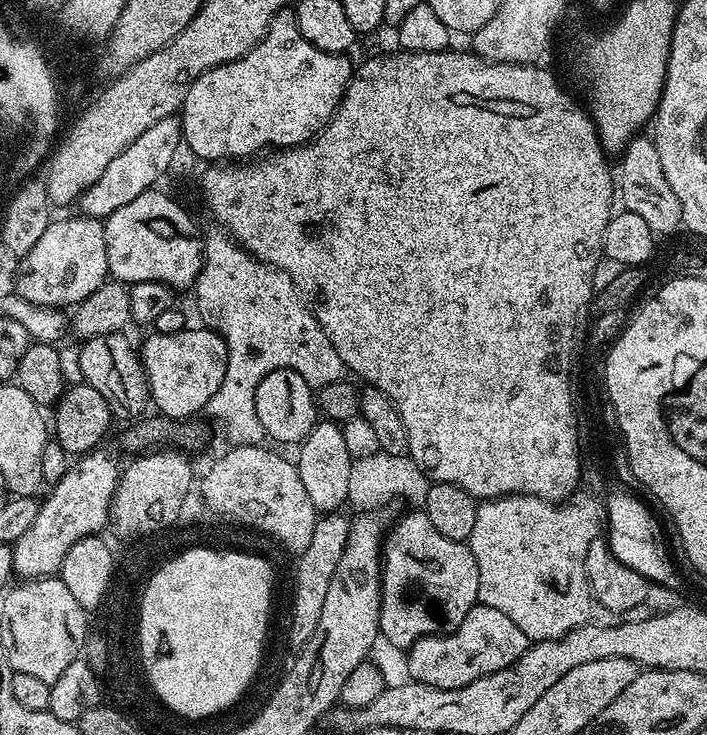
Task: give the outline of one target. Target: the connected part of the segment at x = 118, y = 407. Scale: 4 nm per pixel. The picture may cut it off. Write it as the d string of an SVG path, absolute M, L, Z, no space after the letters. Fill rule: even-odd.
M113 334L110 336L95 336L80 344L82 358L82 374L84 383L94 386L102 398L110 406L113 417L117 421L132 422L141 415L144 407L149 407L148 379L144 373L144 363L140 361L140 353L127 340L127 335Z

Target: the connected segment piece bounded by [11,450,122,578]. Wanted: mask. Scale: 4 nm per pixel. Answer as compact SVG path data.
M105 450L84 453L69 467L68 473L51 485L48 501L40 505L29 530L11 545L12 571L20 578L56 576L66 558L66 550L87 536L103 533L110 524L110 509L116 487L120 485L121 465Z

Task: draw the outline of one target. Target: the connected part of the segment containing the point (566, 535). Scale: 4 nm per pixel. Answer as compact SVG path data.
M576 494L571 497L570 502L556 503L551 500L542 500L537 496L497 496L494 500L486 500L477 503L478 515L474 518L474 530L470 533L467 545L474 554L474 562L478 562L478 601L486 606L494 606L501 614L506 614L522 634L528 636L529 641L539 642L541 640L561 640L567 632L580 628L583 624L601 624L602 626L614 626L618 622L617 613L611 612L600 603L597 603L592 595L591 586L588 584L586 574L586 552L590 548L590 542L598 539L605 531L605 501L596 496L580 496Z

